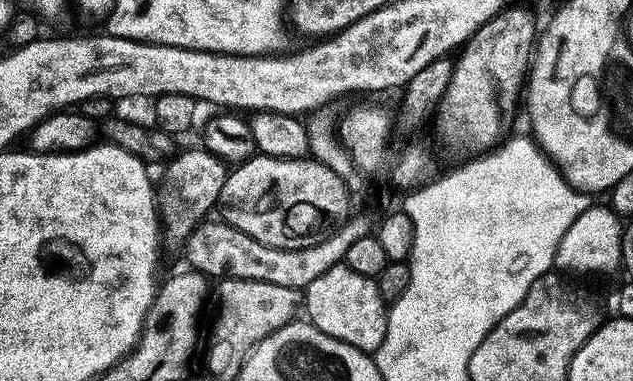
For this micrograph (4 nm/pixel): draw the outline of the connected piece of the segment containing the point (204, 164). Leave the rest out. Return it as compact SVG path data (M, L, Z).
M205 148L186 150L183 154L175 153L165 163L166 171L162 174L162 182L166 186L182 186L182 194L174 190L171 194L161 195L158 202L160 215L160 242L170 250L181 251L186 245L186 238L196 229L198 223L207 217L210 209L218 206L218 197L224 188L224 180L228 173L227 163L223 162Z

